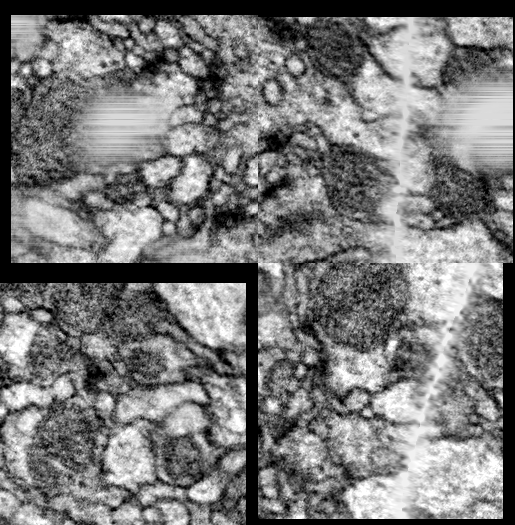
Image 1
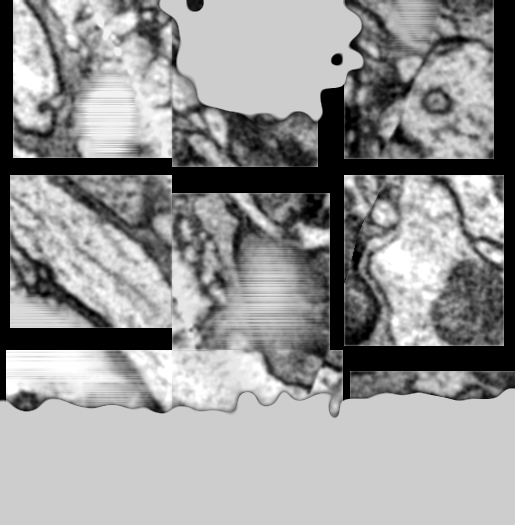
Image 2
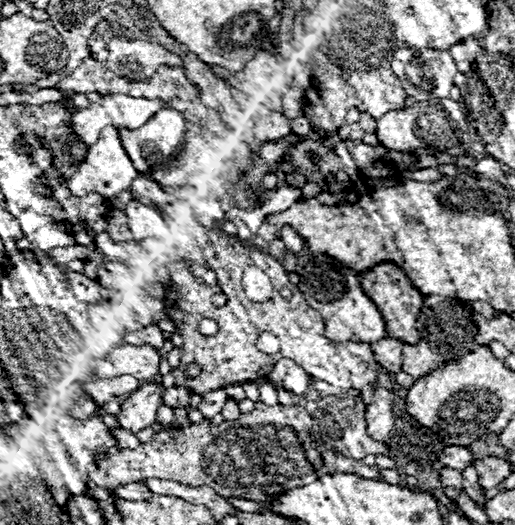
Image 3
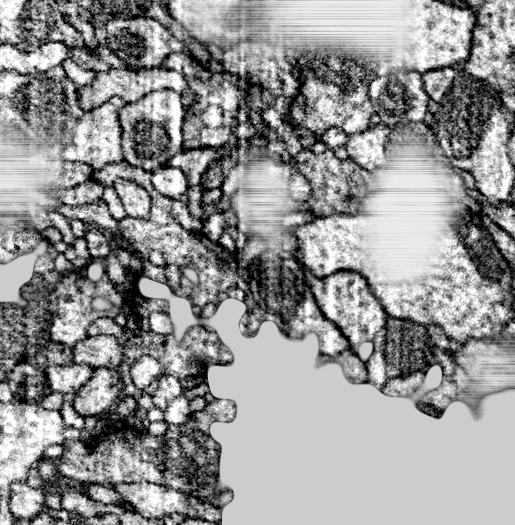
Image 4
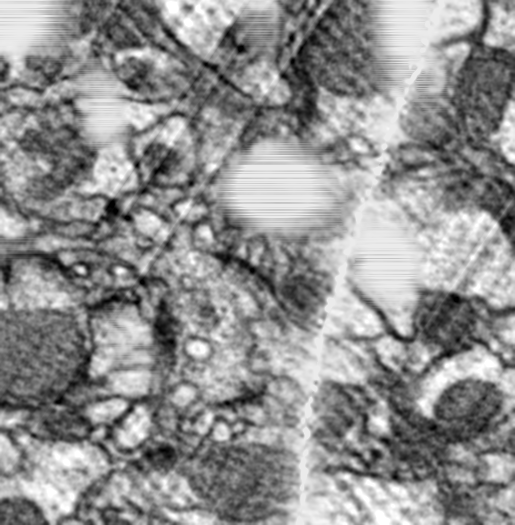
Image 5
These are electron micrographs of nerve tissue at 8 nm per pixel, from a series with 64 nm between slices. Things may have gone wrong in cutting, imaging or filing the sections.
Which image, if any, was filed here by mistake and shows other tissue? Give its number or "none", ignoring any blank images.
2

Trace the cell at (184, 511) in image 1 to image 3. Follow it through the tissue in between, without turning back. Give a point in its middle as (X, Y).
(145, 223)

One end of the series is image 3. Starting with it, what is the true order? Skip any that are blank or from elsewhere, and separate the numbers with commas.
3, 5, 4, 1

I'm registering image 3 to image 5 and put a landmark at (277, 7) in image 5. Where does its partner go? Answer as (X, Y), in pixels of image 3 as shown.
(274, 3)

